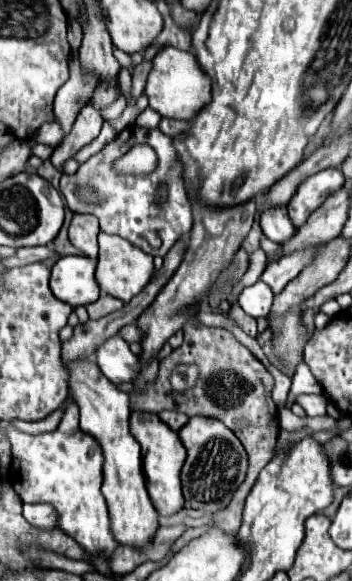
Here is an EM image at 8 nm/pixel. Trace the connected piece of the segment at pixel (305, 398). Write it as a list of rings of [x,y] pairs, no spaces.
[[[302,394],[302,396],[298,396],[296,398],[296,402],[306,410],[306,414],[308,416],[326,416],[328,412],[326,412],[326,406],[328,406],[328,402],[326,402],[326,398],[322,396],[322,394]]]

